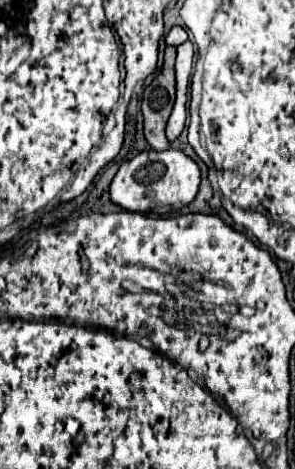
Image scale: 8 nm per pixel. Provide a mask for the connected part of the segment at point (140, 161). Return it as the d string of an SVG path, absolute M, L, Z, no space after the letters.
M176 149L142 151L130 161L120 165L118 173L110 183L110 201L126 211L168 215L188 205L196 197L198 185L200 185L200 169L182 151Z

